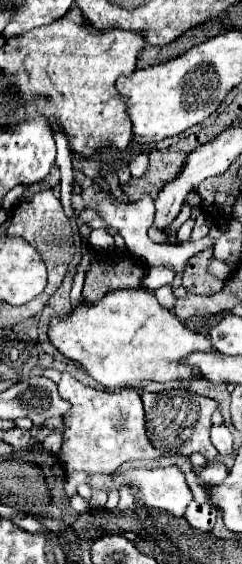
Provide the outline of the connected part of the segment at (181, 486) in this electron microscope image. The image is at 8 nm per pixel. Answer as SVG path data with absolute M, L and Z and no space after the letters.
M171 465L171 467L163 467L163 469L129 469L127 473L123 475L91 475L91 481L89 485L93 489L119 489L119 485L125 483L125 485L137 485L139 487L139 497L145 501L147 507L155 507L155 509L163 509L163 511L169 511L173 515L185 515L185 509L187 505L193 501L193 493L191 493L191 487L187 485L187 479L185 479L185 473Z

